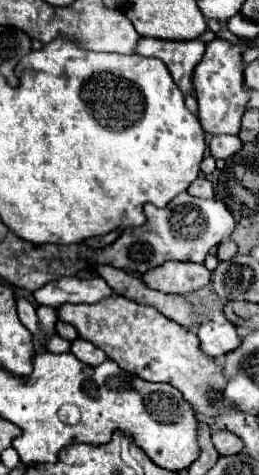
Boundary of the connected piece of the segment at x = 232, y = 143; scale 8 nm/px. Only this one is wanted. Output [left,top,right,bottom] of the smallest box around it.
[210,136,242,160]

